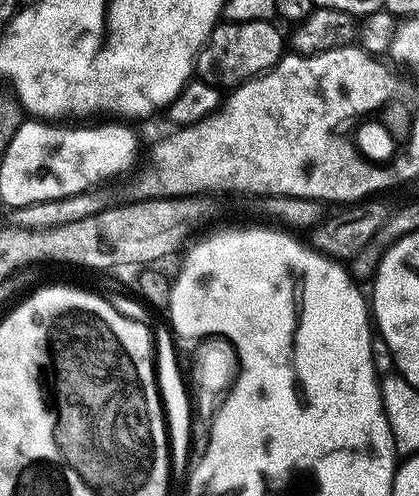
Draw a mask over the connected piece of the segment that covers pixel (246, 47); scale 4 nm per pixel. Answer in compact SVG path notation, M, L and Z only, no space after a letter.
M270 20L241 22L233 24L220 22L211 31L203 49L197 57L197 72L202 79L216 85L231 84L238 86L246 80L254 80L265 72L270 72L285 55L285 36L275 29Z

